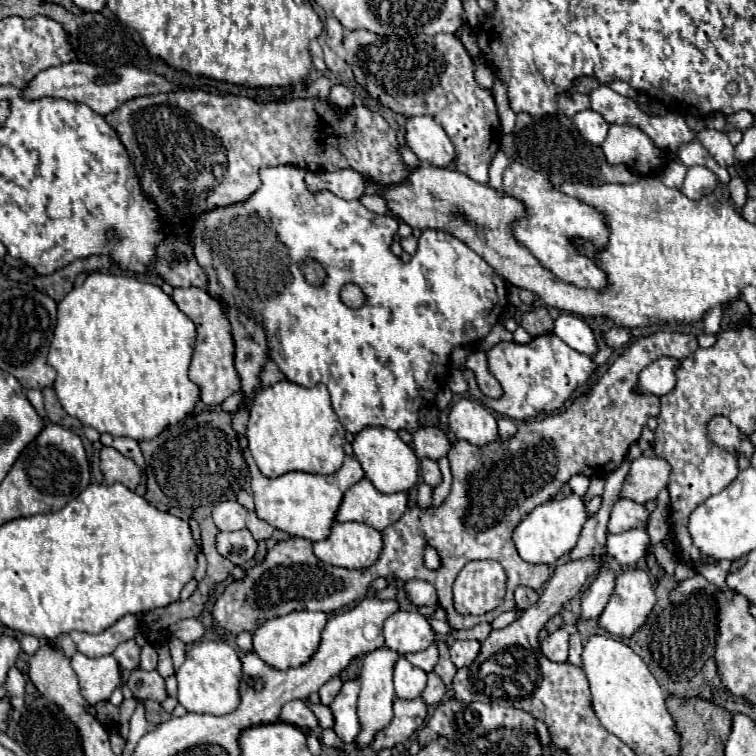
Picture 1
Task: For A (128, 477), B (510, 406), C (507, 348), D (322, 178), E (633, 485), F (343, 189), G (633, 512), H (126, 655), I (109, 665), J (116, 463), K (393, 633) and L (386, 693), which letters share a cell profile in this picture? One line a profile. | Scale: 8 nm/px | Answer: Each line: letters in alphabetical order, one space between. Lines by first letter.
A J
B C
D F
E
G
H
I
K
L

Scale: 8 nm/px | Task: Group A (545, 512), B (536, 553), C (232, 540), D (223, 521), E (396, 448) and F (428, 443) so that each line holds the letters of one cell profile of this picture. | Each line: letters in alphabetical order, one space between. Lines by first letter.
A B
C
D
E
F

